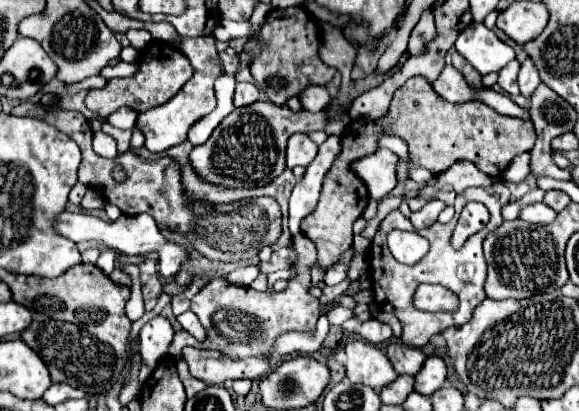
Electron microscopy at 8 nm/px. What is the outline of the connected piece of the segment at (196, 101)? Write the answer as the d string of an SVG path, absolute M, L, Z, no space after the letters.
M197 36L197 38L183 38L181 40L181 50L189 58L195 74L193 78L175 94L167 104L141 112L137 118L137 128L145 136L145 148L153 154L159 154L171 146L177 146L187 140L189 128L207 116L215 108L215 92L213 92L213 82L215 78L223 72L223 66L219 64L219 56L215 50L215 40L211 36Z

